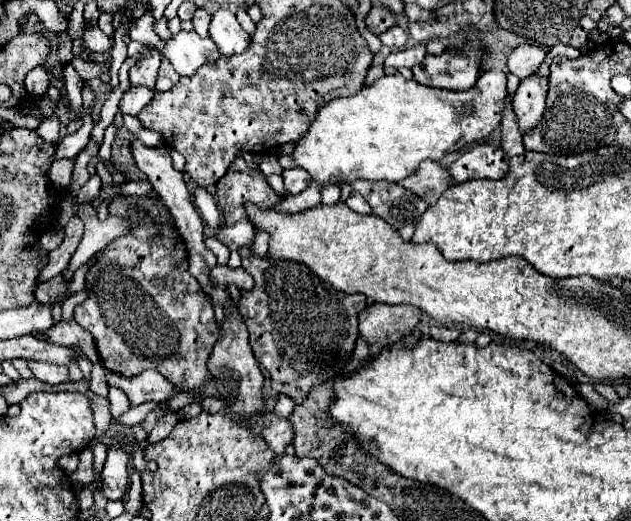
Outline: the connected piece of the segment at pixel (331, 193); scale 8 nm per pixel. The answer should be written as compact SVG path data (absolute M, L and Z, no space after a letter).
M329 185L329 187L325 187L325 189L321 191L321 195L323 195L323 203L325 203L325 205L333 205L333 203L339 201L341 189L339 189L337 185Z

